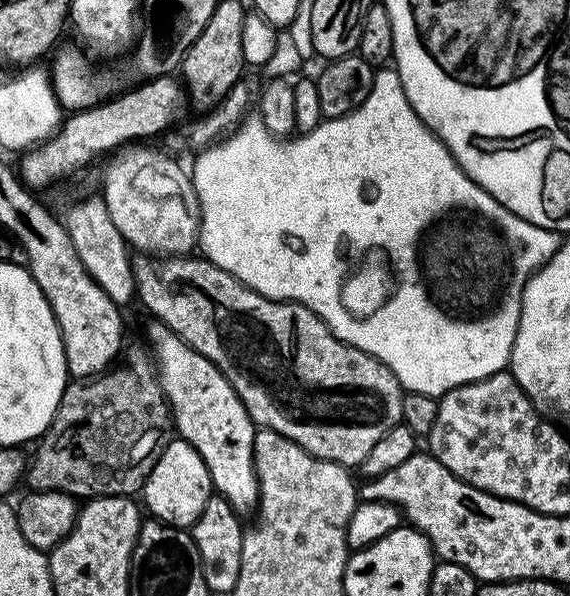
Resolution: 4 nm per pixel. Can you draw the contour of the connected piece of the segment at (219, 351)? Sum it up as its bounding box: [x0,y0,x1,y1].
[133,257,405,468]

